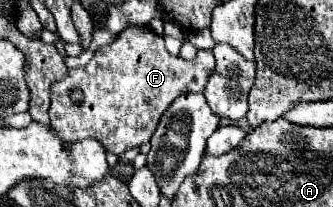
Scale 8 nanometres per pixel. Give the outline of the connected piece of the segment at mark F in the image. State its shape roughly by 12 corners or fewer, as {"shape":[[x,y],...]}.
{"shape":[[128,25],[54,83],[50,129],[122,155],[202,93],[211,50]]}

